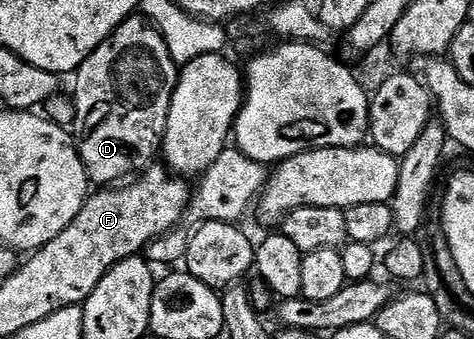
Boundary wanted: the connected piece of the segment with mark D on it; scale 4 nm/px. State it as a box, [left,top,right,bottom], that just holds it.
[75,17,179,184]

